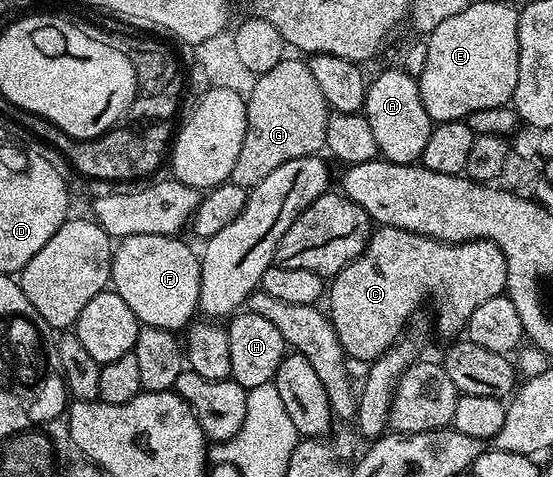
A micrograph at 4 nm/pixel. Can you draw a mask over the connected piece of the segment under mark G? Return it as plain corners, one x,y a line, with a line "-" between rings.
284,57
277,68
269,68
269,72
252,81
255,83
251,86
251,95
248,93
245,98
245,140
241,140
241,153
229,179
233,184
256,186
273,168
281,168
281,164
289,164
289,160
318,155
319,149
324,149
329,107
325,96
321,96
321,88
317,88
317,80
313,80
310,65
299,58

